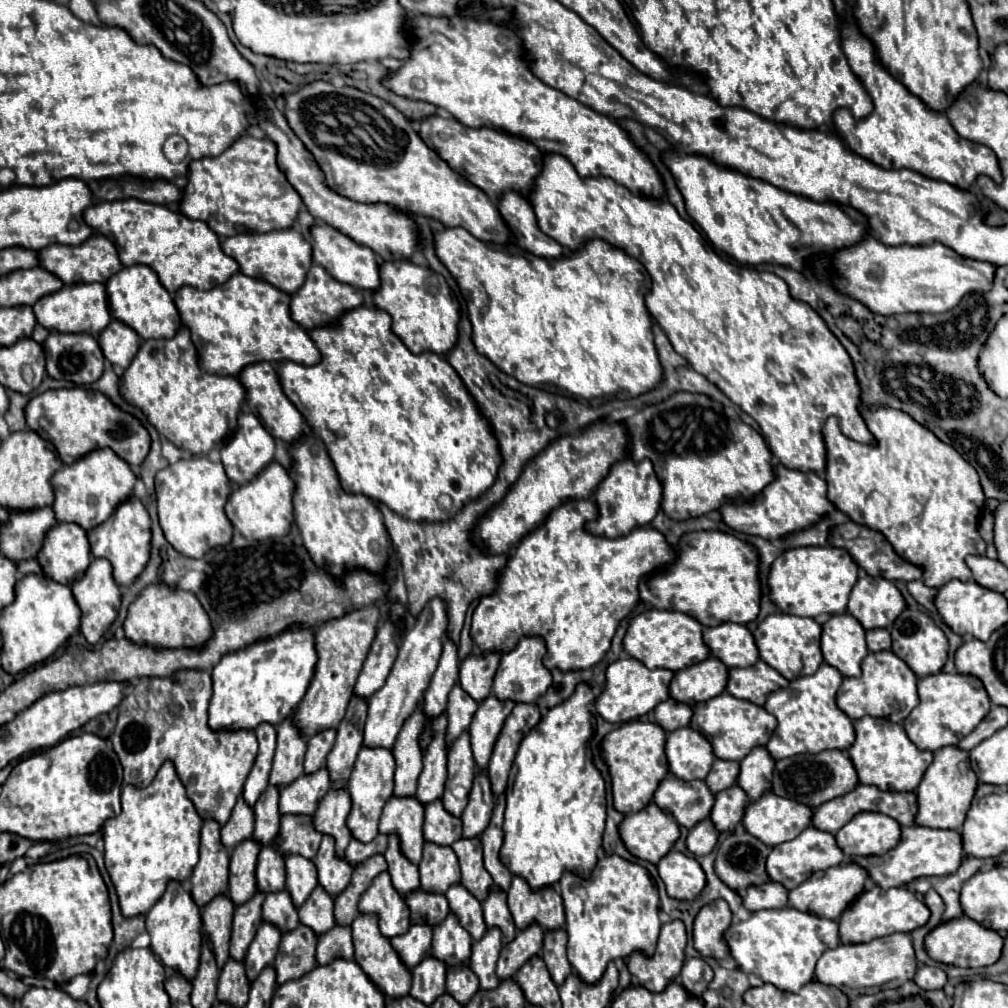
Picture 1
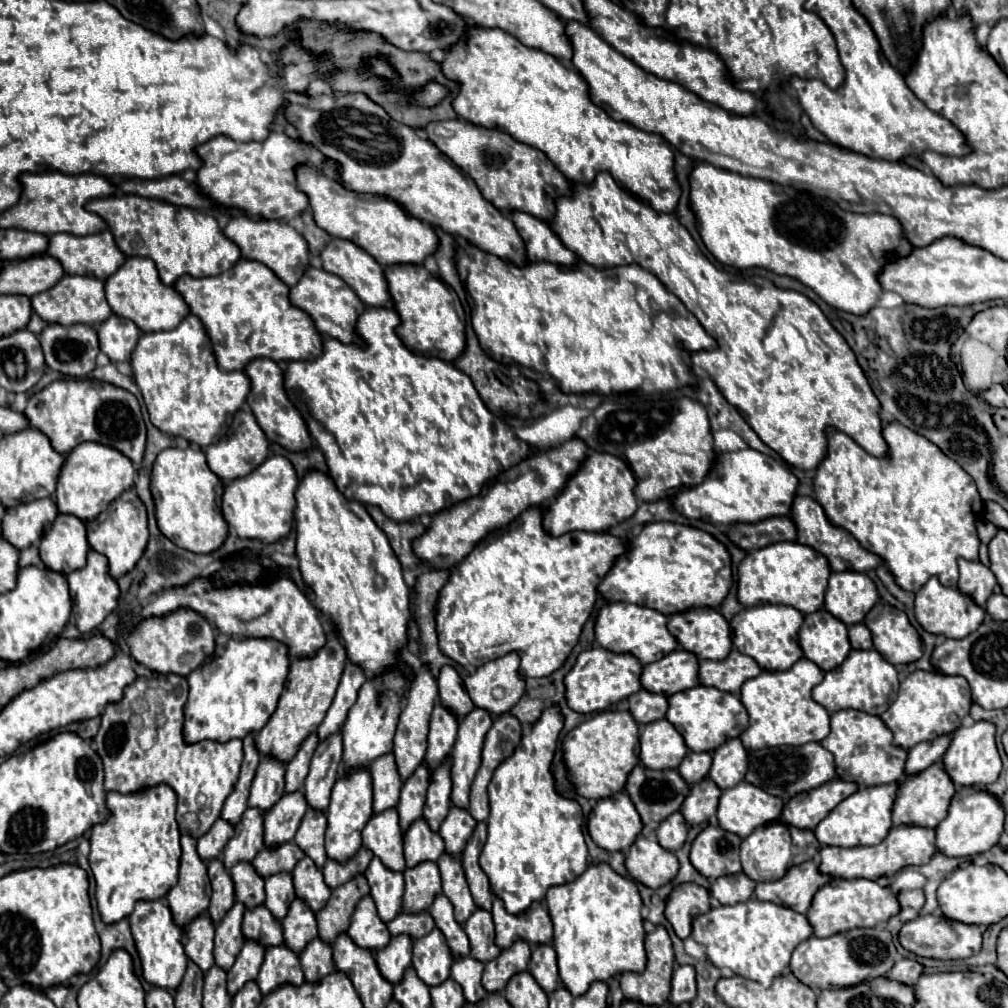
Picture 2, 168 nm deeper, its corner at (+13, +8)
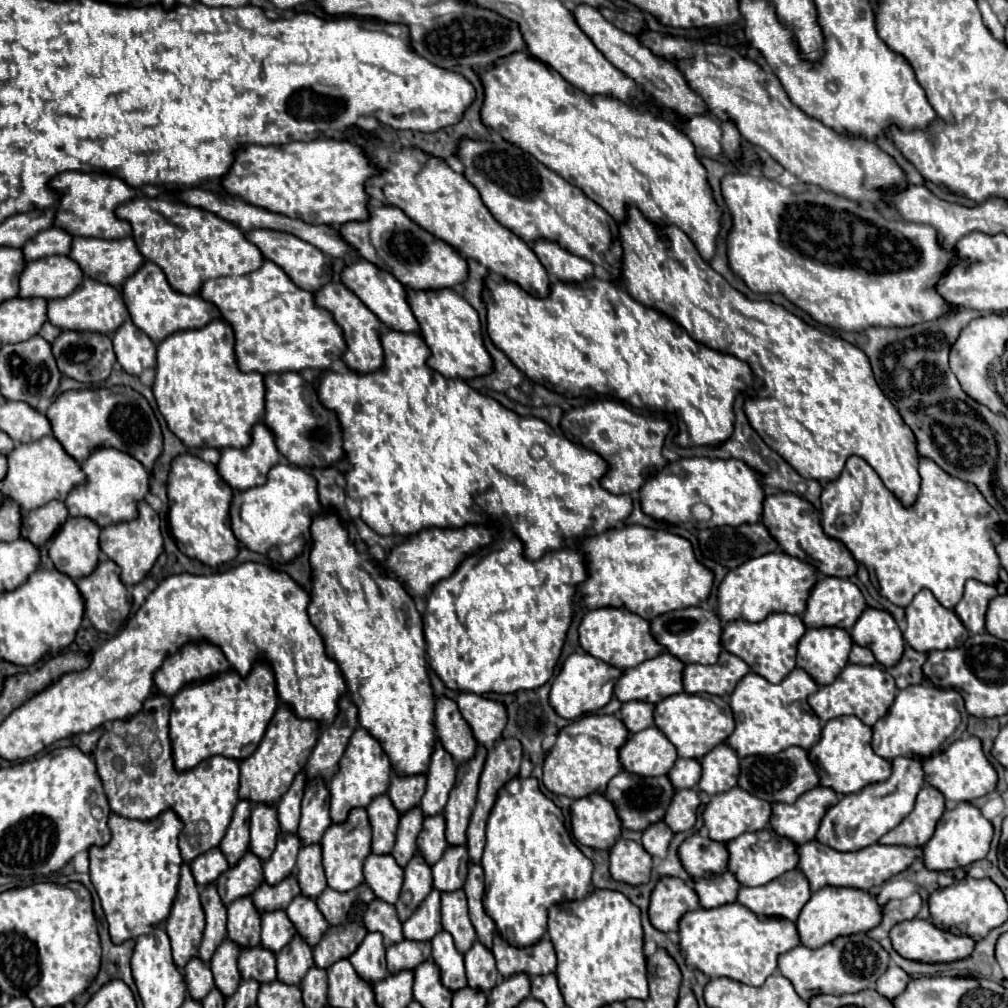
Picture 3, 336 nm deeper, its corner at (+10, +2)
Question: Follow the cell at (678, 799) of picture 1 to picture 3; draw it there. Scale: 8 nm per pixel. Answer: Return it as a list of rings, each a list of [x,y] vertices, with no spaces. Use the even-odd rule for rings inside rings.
[[[626,770],[618,772],[608,782],[608,790],[604,792],[604,798],[614,804],[622,826],[628,828],[628,830],[640,830],[640,832],[644,828],[648,828],[650,824],[656,824],[656,822],[660,822],[664,818],[672,796],[674,796],[674,788],[672,788],[672,782],[668,780],[668,776],[644,778],[644,776],[630,774]]]

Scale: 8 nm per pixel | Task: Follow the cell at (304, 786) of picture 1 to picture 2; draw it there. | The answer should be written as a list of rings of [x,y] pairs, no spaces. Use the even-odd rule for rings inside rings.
[[[301,790],[293,794],[285,792],[283,798],[265,812],[265,844],[273,846],[293,840],[307,806],[309,804]]]

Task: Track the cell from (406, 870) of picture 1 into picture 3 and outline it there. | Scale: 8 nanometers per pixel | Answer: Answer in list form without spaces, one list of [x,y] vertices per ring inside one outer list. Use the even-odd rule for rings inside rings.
[[[374,898],[368,904],[368,910],[364,912],[362,924],[368,932],[380,932],[386,948],[388,948],[388,944],[396,944],[396,940],[404,940],[402,924],[396,916],[394,906],[388,902],[382,902],[378,898]]]

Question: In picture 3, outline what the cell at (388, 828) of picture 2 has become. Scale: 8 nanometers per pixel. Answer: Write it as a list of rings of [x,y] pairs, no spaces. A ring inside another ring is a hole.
[[[370,854],[364,862],[364,882],[372,888],[376,898],[394,904],[404,882],[404,870],[392,856]]]

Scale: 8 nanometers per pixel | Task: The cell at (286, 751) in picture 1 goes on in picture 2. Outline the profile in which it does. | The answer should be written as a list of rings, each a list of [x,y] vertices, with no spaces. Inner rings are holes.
[[[265,754],[257,766],[257,774],[251,784],[249,806],[259,808],[261,812],[269,810],[273,802],[285,792],[285,764],[271,754]]]

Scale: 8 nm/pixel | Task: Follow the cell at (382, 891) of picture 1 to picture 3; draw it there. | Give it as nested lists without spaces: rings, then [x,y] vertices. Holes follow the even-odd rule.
[[[378,932],[366,934],[364,942],[350,956],[350,964],[354,966],[356,974],[368,984],[384,980],[384,976],[388,976],[388,970],[386,970],[386,948],[382,944],[382,936]]]

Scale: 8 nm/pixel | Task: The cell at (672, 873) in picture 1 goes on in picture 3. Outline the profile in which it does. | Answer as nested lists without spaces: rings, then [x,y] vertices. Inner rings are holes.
[[[618,838],[610,848],[610,874],[618,882],[626,884],[646,884],[650,880],[650,856],[634,840]]]

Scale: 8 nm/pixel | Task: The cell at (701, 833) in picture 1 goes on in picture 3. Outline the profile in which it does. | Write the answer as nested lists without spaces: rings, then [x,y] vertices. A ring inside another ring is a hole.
[[[664,822],[650,824],[650,826],[642,832],[642,846],[644,846],[644,850],[646,850],[650,856],[664,858],[670,840],[672,840],[672,830],[670,830]]]

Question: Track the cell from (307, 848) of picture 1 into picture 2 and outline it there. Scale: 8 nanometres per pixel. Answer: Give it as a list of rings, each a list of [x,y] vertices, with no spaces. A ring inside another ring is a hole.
[[[283,842],[277,846],[265,846],[255,856],[253,866],[261,876],[267,878],[277,872],[291,872],[303,856],[305,852],[295,842]]]

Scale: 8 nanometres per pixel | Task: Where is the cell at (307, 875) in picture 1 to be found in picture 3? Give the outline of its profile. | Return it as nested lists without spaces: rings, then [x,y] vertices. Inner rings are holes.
[[[284,910],[266,912],[262,916],[260,944],[264,944],[264,948],[272,948],[272,952],[278,954],[280,948],[284,948],[288,940],[292,940],[292,936],[296,936],[296,930]]]

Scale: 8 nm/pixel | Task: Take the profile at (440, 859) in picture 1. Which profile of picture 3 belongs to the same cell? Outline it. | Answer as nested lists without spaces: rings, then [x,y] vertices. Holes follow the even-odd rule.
[[[432,890],[418,910],[404,922],[406,940],[432,940],[436,932],[442,932],[440,924],[440,892]]]

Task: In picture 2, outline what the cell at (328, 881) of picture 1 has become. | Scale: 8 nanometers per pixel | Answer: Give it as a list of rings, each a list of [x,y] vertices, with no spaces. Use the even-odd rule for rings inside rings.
[[[305,856],[297,862],[293,868],[293,882],[295,882],[295,894],[303,898],[313,912],[319,912],[321,906],[329,900],[331,888],[323,880],[323,872],[315,866],[315,862]]]

